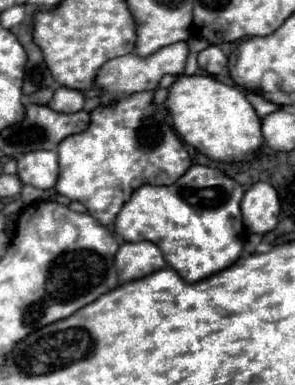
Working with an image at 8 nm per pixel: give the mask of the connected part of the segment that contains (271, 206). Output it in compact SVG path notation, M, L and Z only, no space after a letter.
M267 182L253 184L241 200L243 224L251 234L271 232L277 226L279 210L279 196L275 188Z

